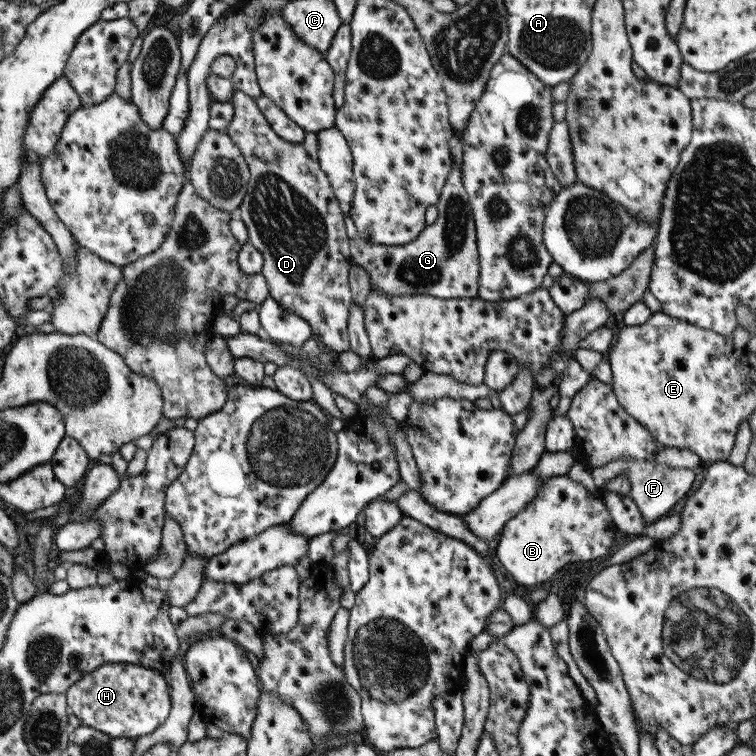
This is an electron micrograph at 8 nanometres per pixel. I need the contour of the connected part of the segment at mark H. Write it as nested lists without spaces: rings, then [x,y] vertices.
[[[101,664],[65,692],[66,705],[85,725],[110,738],[137,738],[153,732],[170,709],[170,689],[161,672],[135,664]]]

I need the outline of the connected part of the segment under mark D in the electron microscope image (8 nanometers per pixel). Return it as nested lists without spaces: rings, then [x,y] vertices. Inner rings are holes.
[[[233,88],[232,99],[230,100],[233,116],[227,123],[225,132],[229,135],[229,138],[233,141],[233,144],[239,149],[240,155],[245,159],[245,164],[248,166],[250,172],[250,180],[246,185],[246,191],[242,198],[240,207],[237,209],[235,215],[241,219],[241,222],[245,225],[248,234],[248,243],[256,248],[261,254],[263,262],[260,273],[265,279],[268,296],[270,296],[277,304],[284,308],[287,312],[292,312],[297,316],[300,316],[311,329],[313,336],[320,338],[319,342],[323,346],[327,346],[329,350],[334,350],[335,353],[345,352],[349,348],[349,341],[347,336],[347,323],[346,318],[348,310],[351,304],[351,292],[349,291],[349,285],[347,285],[347,272],[352,265],[348,251],[348,238],[344,227],[343,216],[335,195],[333,194],[329,180],[325,177],[325,173],[320,169],[318,160],[316,157],[317,152],[317,137],[314,133],[303,133],[303,139],[298,143],[291,143],[287,140],[283,140],[277,133],[273,132],[273,129],[267,124],[262,112],[259,112],[258,106],[254,103],[252,97],[247,96],[244,92]]]

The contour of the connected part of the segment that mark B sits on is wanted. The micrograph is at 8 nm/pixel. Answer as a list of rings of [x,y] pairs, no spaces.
[[[567,475],[546,477],[542,480],[536,495],[520,510],[516,516],[509,518],[500,531],[500,538],[495,548],[495,556],[514,581],[525,586],[533,586],[550,580],[570,562],[587,562],[607,556],[609,547],[617,529],[610,520],[600,490],[590,494],[581,484],[569,479]]]

